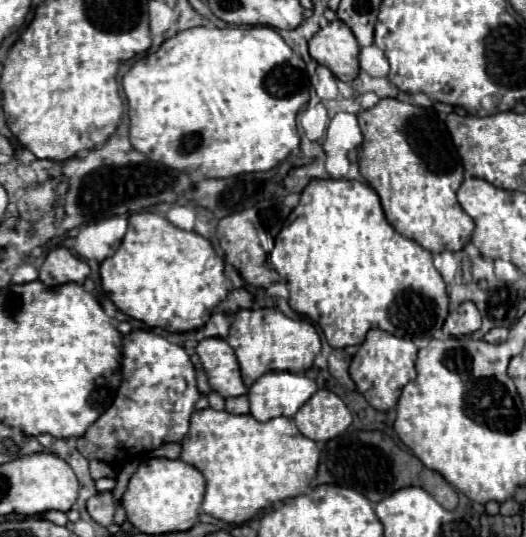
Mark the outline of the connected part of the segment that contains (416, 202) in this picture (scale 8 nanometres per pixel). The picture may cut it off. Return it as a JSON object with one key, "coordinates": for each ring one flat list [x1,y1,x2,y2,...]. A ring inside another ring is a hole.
{"coordinates":[[383,98,371,110,363,110,357,118,361,132,365,134,365,162,361,146,361,176,375,188,381,198,385,216,389,224,405,238,415,240,429,252,437,254,443,250,463,250,471,240,475,228,471,216,457,202,457,188,463,182,463,166,459,164,453,172,433,174,425,168,419,156,411,150,409,142,403,136,403,124,409,116,415,116,419,108,395,100]]}

